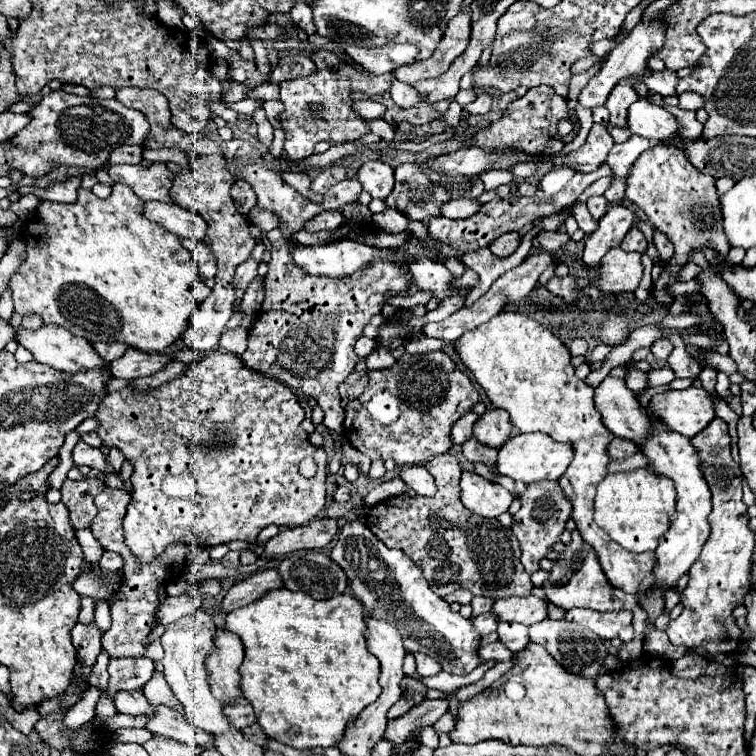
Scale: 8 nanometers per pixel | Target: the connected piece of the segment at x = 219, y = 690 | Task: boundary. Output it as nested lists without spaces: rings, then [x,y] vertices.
[[[217,627],[217,639],[213,639],[215,649],[205,661],[209,671],[211,693],[221,703],[233,703],[243,697],[239,687],[239,665],[243,663],[243,643],[225,627]]]

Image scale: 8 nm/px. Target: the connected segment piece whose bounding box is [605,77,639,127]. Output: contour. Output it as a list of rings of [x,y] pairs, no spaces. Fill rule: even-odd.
[[[629,77],[629,79],[623,79],[615,85],[615,89],[611,91],[605,107],[611,111],[611,127],[627,127],[627,109],[633,101],[639,99],[639,95],[635,93],[635,89],[631,87],[637,79],[635,77]]]

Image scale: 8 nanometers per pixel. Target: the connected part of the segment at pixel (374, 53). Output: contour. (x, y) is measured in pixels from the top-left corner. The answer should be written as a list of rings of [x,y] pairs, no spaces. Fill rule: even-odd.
[[[339,45],[357,65],[367,69],[369,73],[383,75],[391,73],[399,65],[415,63],[417,47],[413,45],[383,45],[383,47],[353,47],[353,45]]]

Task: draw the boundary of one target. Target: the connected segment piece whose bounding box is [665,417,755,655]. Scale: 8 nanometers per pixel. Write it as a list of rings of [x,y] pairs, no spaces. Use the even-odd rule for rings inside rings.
[[[713,419],[709,427],[691,439],[693,447],[701,459],[703,477],[713,493],[713,511],[709,515],[711,535],[689,569],[689,585],[681,593],[683,613],[671,619],[665,633],[673,645],[705,649],[709,655],[733,653],[741,647],[743,633],[733,619],[733,609],[743,603],[743,595],[749,593],[751,575],[751,553],[753,553],[753,531],[749,529],[747,505],[743,503],[743,489],[739,477],[739,465],[731,457],[731,439],[727,433],[727,423],[723,419]]]

